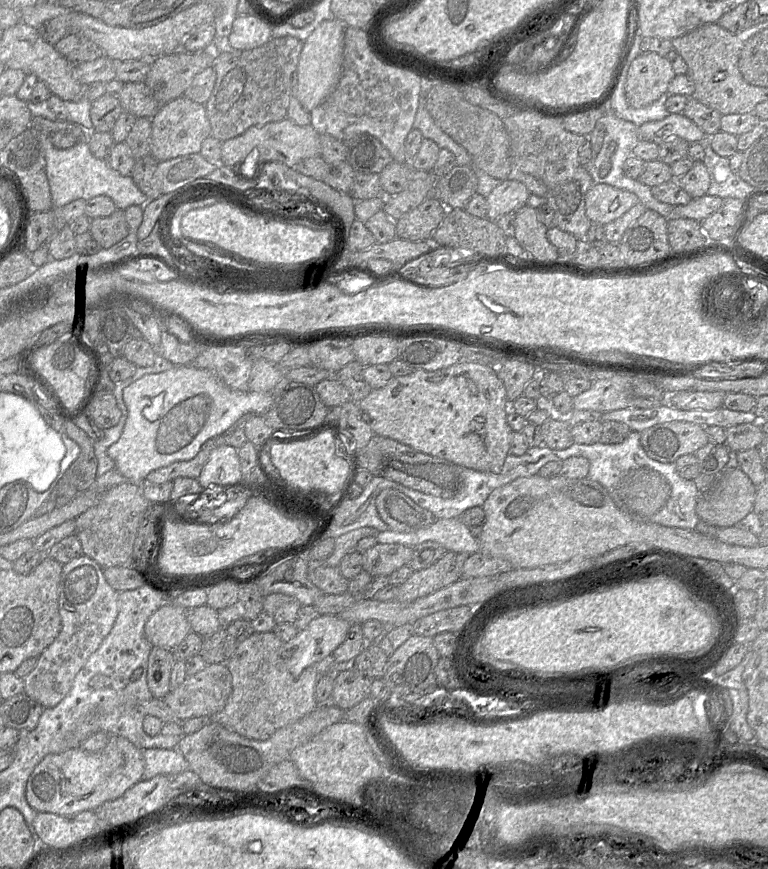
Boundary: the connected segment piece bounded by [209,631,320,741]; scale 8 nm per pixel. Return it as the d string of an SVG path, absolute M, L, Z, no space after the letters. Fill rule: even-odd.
M274 632L253 633L226 661L232 676L232 692L225 707L210 719L248 739L265 741L278 729L295 723L318 707L315 686L319 665L293 676L282 664L282 641Z

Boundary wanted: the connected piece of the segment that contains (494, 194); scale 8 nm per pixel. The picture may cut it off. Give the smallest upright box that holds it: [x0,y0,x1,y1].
[487,180,531,221]

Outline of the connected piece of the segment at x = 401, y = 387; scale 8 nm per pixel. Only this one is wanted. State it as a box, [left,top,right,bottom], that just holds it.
[358,361,513,473]

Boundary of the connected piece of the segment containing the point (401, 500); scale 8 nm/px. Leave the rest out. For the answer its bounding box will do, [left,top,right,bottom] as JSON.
[376,489,438,532]

